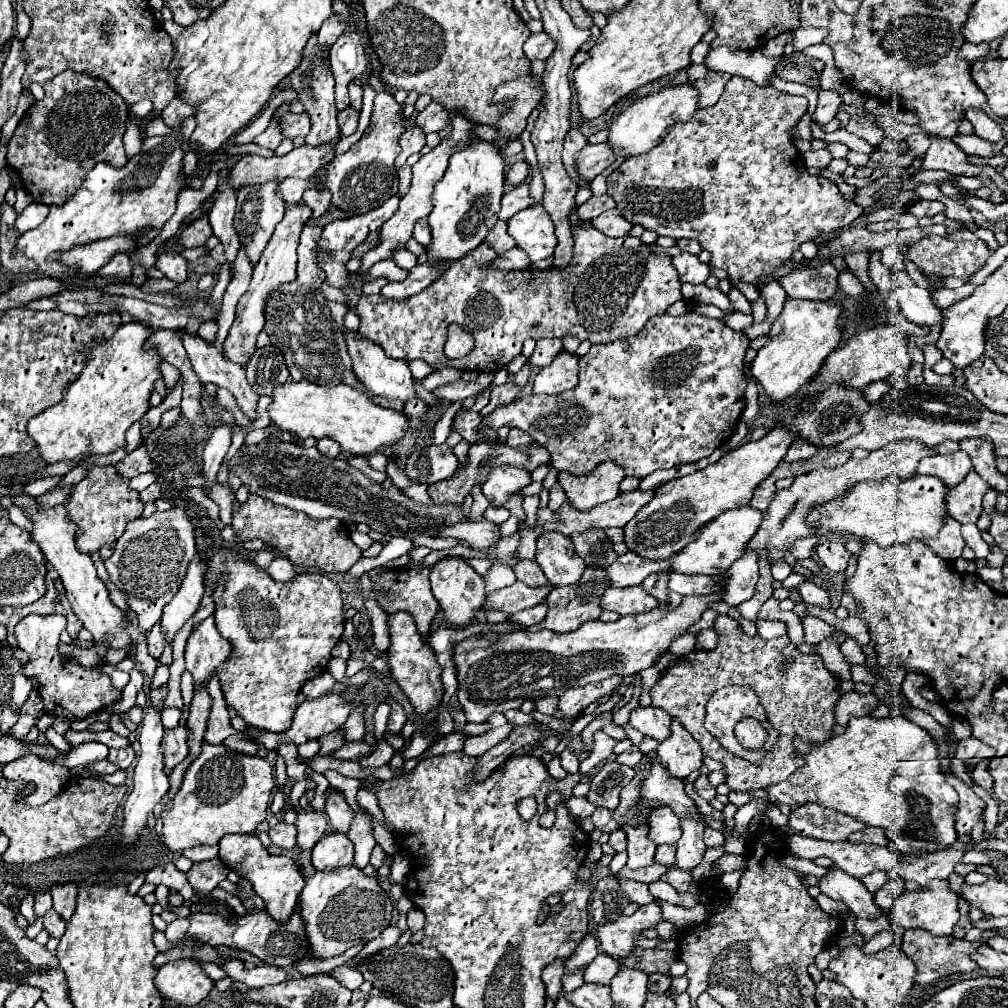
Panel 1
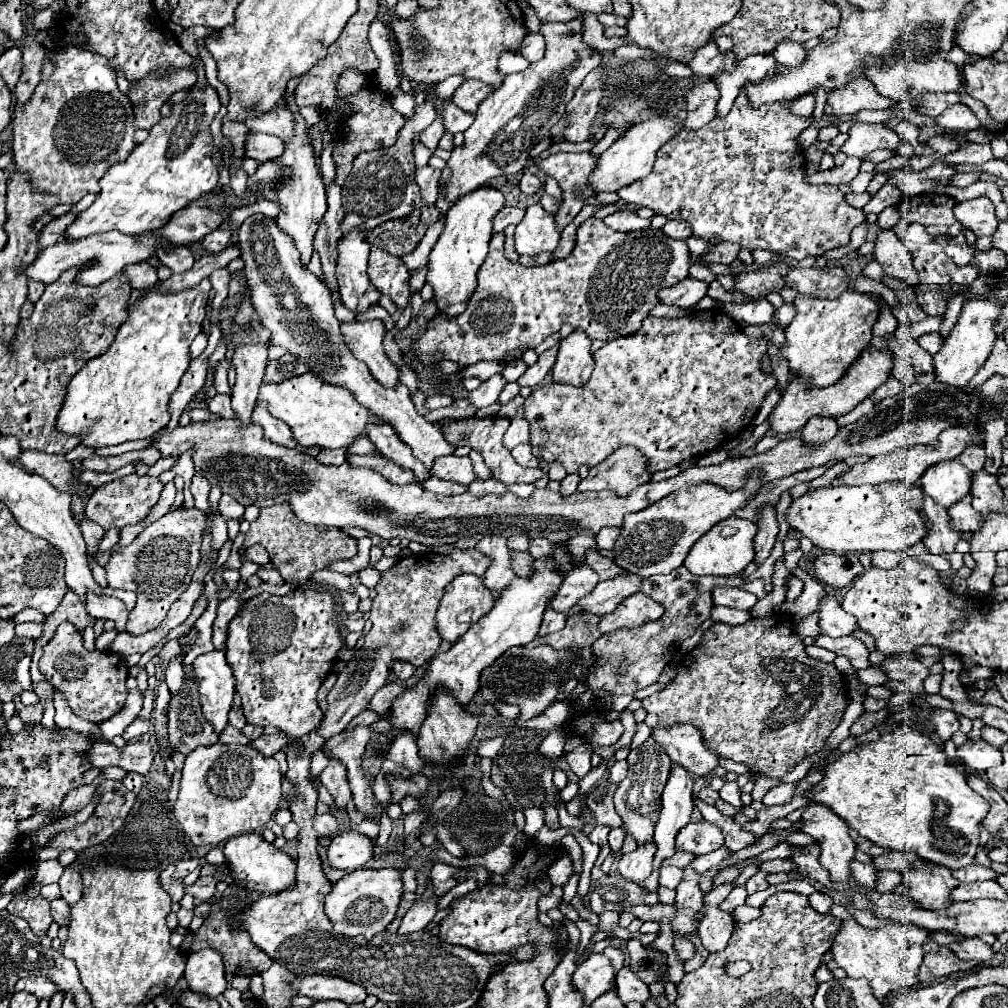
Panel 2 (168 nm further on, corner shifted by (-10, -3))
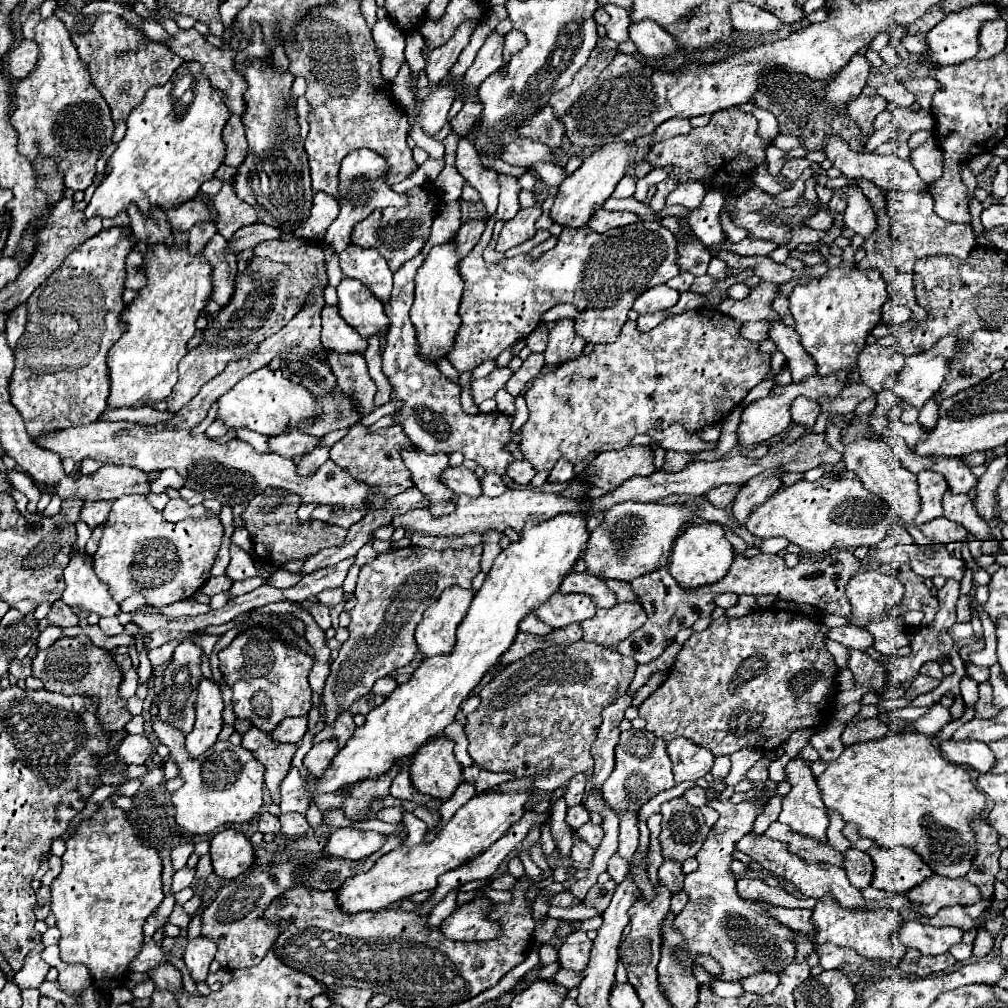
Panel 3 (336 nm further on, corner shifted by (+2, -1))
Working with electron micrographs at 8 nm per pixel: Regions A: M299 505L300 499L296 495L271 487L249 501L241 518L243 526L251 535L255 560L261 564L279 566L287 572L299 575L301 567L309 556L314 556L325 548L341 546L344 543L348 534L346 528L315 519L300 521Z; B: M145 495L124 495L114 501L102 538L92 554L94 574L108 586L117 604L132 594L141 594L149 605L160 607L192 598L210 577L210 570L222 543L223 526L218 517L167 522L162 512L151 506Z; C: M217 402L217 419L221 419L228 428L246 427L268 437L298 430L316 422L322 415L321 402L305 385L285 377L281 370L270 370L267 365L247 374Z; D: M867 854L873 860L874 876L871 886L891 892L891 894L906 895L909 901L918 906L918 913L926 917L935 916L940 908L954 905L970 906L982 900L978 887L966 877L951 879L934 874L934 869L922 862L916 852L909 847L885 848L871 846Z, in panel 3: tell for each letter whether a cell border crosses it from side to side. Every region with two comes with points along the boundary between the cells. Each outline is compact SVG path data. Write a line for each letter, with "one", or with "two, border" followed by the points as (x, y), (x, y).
A: one
B: one
C: one
D: two, border (934, 874), (920, 884), (915, 885), (906, 895)

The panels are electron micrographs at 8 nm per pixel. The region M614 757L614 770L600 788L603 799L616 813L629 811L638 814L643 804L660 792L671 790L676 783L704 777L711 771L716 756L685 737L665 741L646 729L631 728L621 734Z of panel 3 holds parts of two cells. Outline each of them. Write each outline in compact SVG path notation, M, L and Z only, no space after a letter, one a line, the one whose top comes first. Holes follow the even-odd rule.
M626 730L614 750L614 770L602 787L603 799L616 813L629 811L638 814L643 804L665 790L671 790L676 783L671 759L666 750L666 741L648 730Z
M685 737L666 741L666 750L672 763L674 782L695 781L711 771L715 757L706 748L696 746Z

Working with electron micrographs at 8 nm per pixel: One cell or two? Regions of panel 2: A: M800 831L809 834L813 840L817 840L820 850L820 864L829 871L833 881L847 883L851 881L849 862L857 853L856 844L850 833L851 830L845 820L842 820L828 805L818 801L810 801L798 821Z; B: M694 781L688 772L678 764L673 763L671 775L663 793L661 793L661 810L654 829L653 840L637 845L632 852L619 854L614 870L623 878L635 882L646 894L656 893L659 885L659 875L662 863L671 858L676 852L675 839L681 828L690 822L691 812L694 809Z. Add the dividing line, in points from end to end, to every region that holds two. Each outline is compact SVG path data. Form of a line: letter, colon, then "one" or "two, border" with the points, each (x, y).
A: one
B: two, border (652, 841), (654, 844), (654, 854), (651, 870), (638, 885)

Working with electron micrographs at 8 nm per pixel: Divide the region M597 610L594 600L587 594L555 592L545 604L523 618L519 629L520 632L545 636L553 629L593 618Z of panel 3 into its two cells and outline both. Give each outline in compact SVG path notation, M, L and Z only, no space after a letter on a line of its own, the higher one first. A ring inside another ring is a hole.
M555 592L534 614L551 628L557 629L593 618L597 610L594 600L587 594Z
M531 612L531 614L527 614L527 617L523 618L521 623L519 623L520 632L525 632L528 634L534 634L537 636L545 636L550 634L554 628L542 622L541 619L538 619L537 614Z

